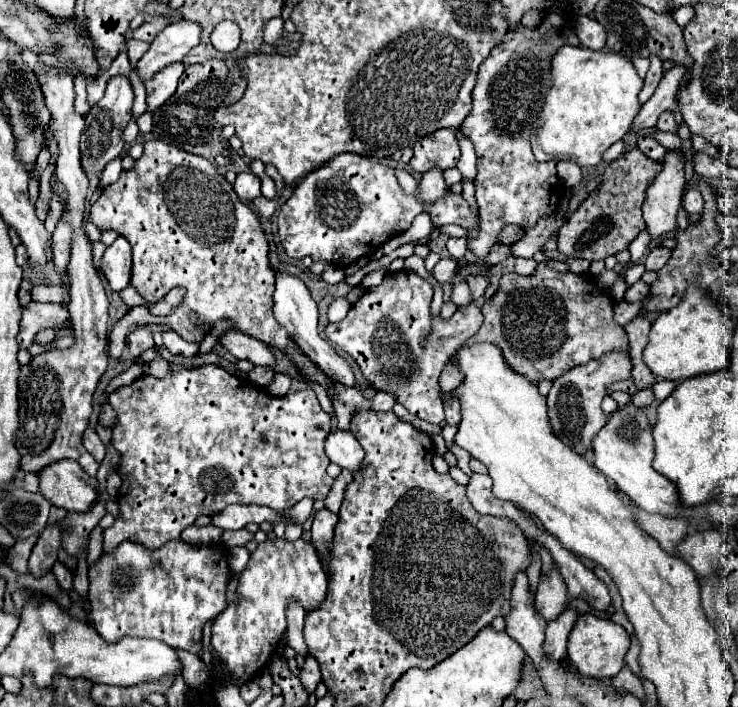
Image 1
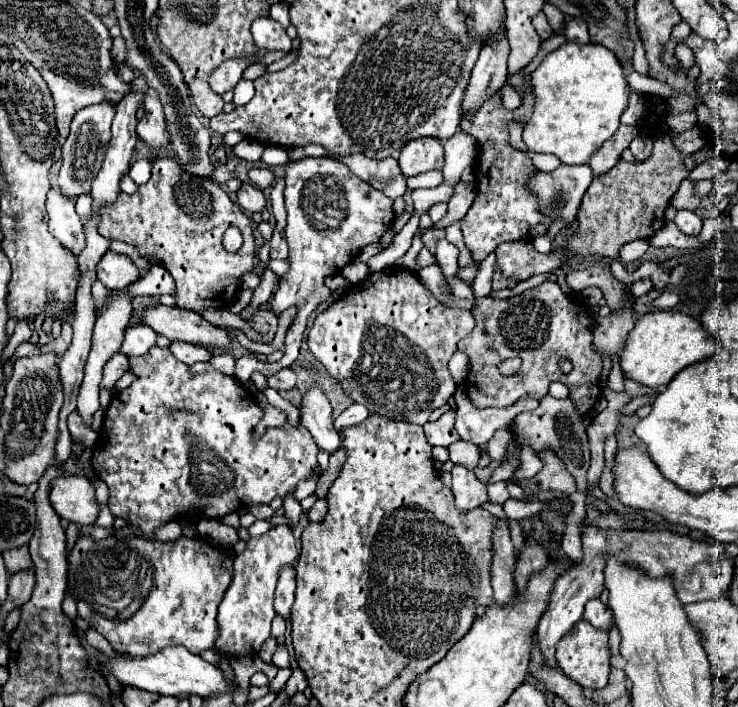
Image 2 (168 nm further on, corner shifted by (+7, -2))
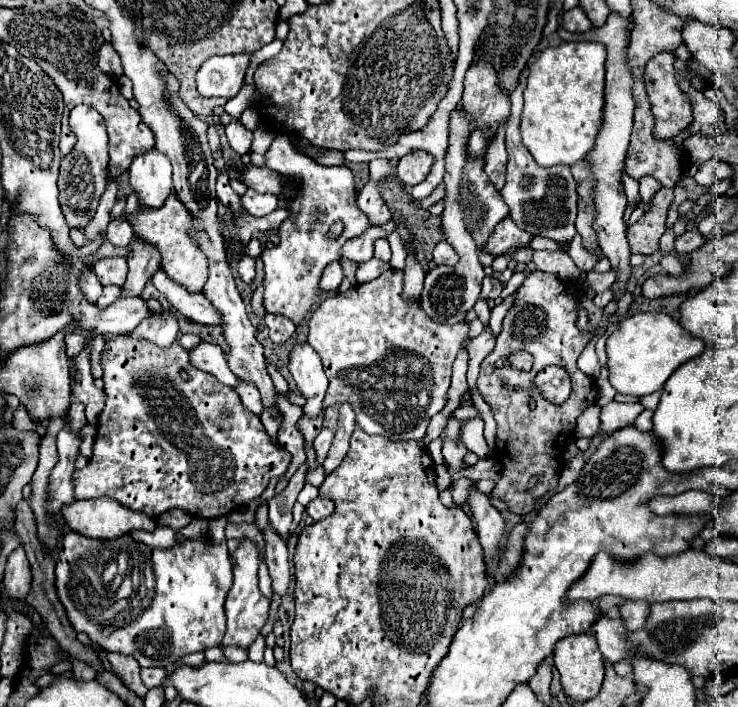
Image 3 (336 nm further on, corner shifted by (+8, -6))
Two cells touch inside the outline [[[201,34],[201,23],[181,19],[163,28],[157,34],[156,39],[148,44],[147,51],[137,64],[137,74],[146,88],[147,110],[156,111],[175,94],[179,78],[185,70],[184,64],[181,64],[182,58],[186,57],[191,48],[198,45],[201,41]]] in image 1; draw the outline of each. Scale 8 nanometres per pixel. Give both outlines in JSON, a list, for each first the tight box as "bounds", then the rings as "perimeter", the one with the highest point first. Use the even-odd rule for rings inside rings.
[{"bounds":[138,19,201,81],"perimeter":[[[184,19],[163,28],[156,39],[148,44],[147,51],[138,61],[139,79],[145,81],[169,64],[182,62],[189,50],[201,41],[201,34],[201,23]]]},{"bounds":[143,62,184,111],"perimeter":[[[173,62],[156,72],[152,78],[143,81],[144,88],[146,88],[147,110],[156,111],[175,94],[179,78],[184,70],[184,64]]]}]

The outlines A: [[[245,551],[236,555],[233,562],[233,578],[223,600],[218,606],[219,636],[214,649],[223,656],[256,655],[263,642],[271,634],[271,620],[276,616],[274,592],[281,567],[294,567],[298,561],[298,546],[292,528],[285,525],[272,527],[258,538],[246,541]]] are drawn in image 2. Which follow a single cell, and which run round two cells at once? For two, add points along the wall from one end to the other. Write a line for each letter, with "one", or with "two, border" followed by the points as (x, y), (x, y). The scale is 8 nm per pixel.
A: one

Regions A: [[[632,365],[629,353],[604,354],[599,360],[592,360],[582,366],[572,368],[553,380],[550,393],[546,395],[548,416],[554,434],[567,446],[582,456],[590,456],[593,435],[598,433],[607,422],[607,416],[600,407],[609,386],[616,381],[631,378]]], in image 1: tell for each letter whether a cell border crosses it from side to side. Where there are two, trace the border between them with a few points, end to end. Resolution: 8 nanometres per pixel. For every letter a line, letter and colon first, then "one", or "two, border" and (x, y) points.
A: one

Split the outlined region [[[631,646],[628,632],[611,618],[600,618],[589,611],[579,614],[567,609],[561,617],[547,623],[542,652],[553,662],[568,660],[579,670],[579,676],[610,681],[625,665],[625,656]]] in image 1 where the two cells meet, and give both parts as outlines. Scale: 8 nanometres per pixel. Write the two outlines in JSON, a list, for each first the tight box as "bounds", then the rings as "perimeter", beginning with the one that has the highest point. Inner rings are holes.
[{"bounds":[542,609,578,662],"perimeter":[[[567,609],[561,617],[547,623],[545,639],[542,644],[542,652],[546,659],[553,662],[566,660],[568,635],[572,631],[578,615],[578,611]]]},{"bounds":[566,611,631,681],"perimeter":[[[589,611],[579,614],[567,640],[566,660],[579,670],[579,676],[610,681],[625,665],[625,656],[631,646],[628,632],[611,618],[600,618]]]}]

